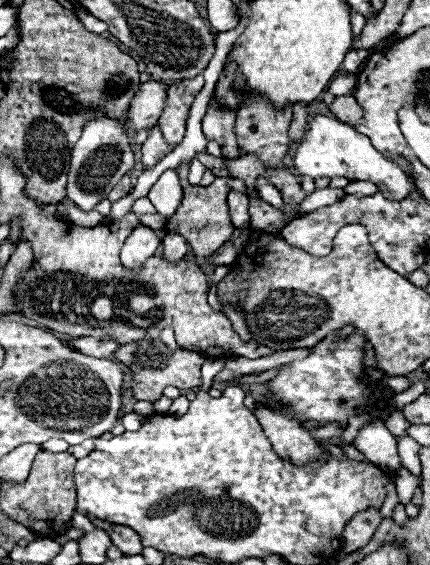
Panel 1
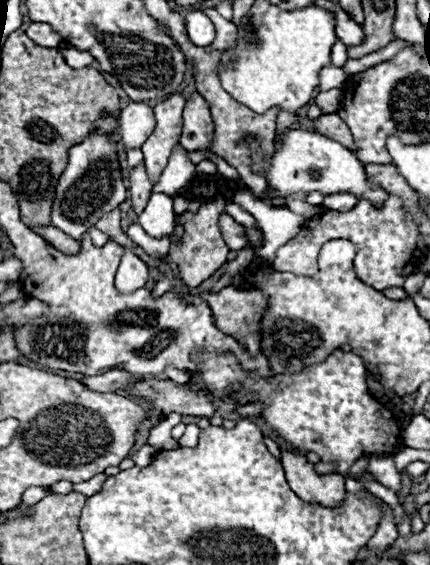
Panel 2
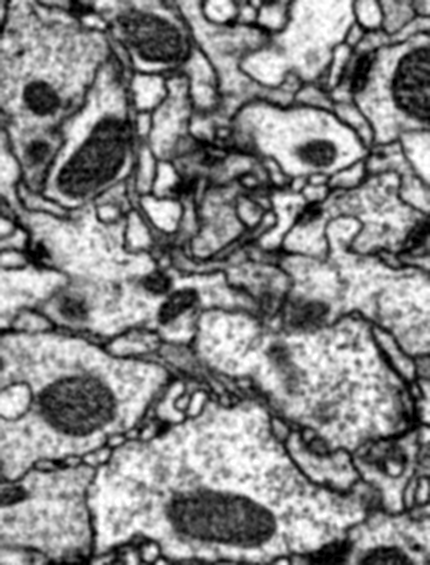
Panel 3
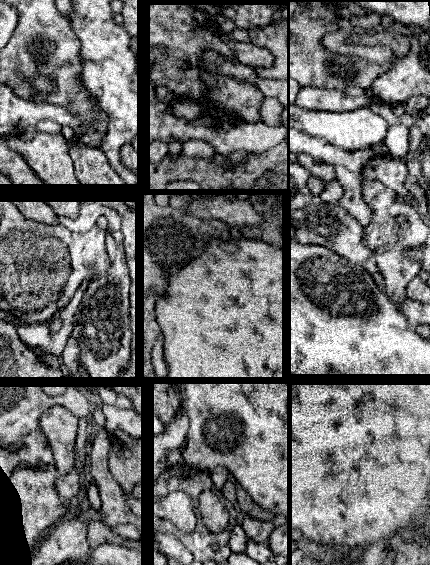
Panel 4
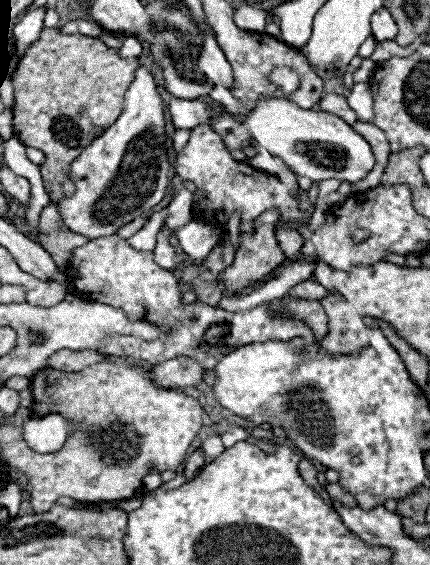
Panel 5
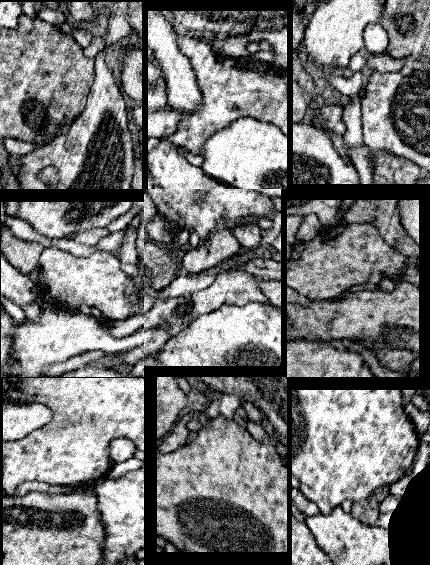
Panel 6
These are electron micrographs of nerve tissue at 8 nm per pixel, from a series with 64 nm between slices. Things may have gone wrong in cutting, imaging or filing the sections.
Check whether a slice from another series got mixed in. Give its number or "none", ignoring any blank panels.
4

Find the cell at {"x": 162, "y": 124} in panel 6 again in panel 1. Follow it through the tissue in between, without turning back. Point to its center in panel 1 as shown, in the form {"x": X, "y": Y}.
{"x": 148, "y": 107}

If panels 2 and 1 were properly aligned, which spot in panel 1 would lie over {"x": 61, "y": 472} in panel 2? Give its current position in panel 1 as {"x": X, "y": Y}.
{"x": 56, "y": 430}

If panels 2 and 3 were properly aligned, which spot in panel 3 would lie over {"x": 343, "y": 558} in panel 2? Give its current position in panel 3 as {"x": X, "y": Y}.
{"x": 348, "y": 533}

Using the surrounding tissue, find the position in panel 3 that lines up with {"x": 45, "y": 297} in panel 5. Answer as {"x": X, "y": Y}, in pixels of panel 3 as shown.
{"x": 10, "y": 263}

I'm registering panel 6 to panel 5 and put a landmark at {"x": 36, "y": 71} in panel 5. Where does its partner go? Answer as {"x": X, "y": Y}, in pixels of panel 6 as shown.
{"x": 12, "y": 56}

